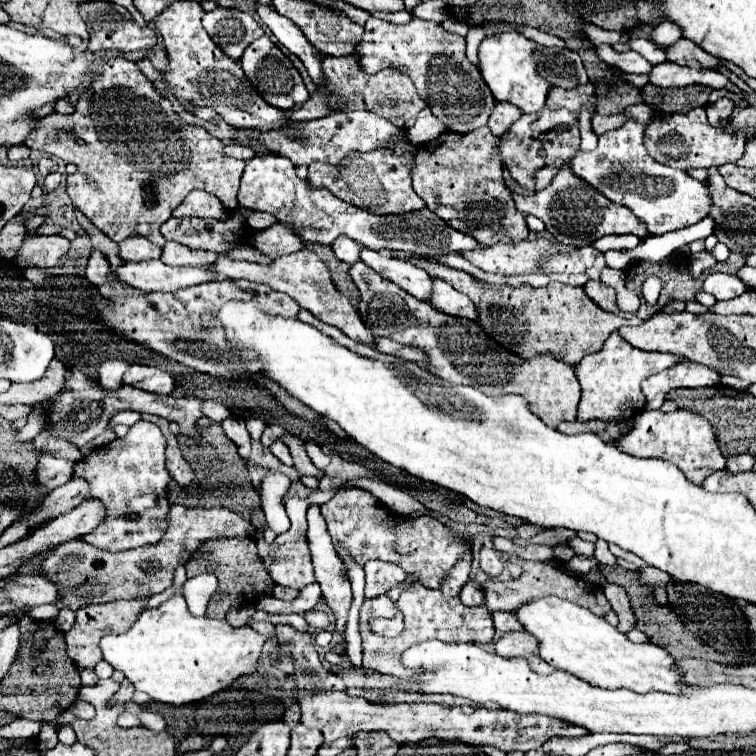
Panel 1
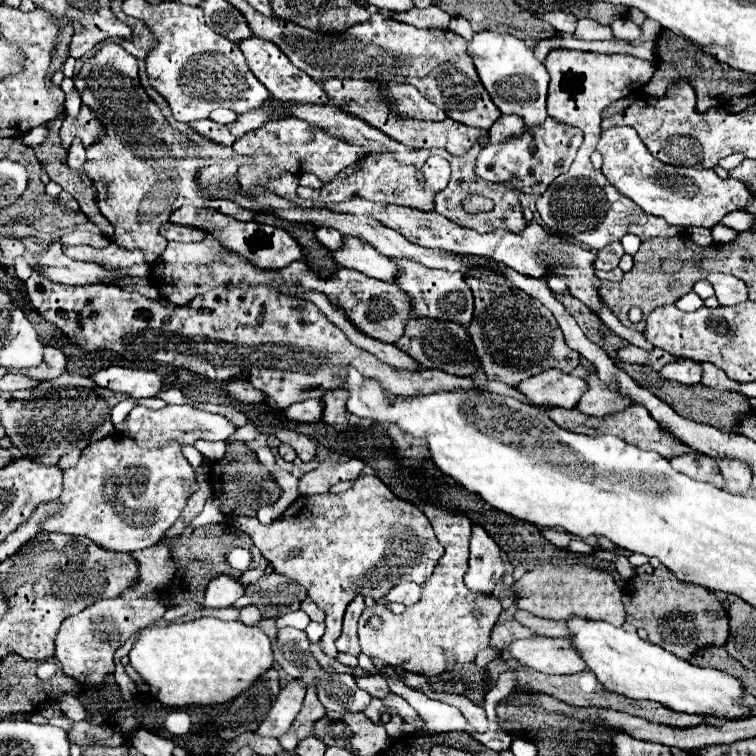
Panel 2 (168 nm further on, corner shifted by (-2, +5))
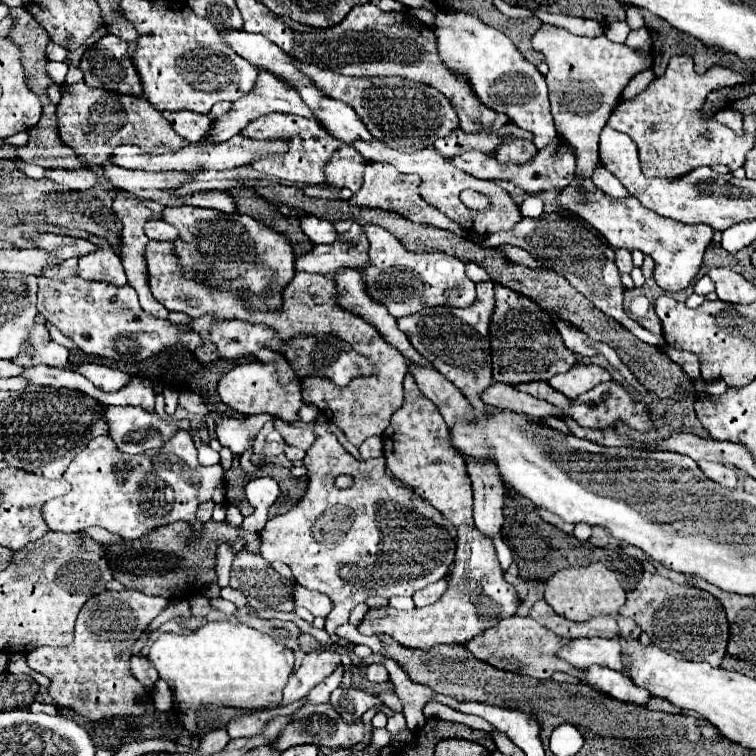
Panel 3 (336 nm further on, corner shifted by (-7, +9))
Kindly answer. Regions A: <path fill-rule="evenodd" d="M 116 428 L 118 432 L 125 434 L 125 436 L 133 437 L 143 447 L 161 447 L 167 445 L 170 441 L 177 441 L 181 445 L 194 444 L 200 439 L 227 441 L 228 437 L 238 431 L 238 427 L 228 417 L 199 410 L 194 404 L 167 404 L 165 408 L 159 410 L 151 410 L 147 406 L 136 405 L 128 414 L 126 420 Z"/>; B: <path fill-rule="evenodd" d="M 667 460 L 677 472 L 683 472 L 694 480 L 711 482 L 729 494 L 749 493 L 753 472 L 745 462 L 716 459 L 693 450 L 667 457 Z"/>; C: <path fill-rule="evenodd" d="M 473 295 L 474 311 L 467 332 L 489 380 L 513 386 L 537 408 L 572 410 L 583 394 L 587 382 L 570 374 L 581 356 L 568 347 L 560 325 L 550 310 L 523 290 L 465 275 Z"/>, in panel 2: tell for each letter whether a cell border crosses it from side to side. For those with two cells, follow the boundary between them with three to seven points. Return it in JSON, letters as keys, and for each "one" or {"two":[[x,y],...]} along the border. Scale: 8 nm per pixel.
{"A":"one","B":{"two":[[717,459],[716,461],[723,479],[723,488]]},"C":{"two":[[569,373],[558,367],[546,367],[533,375],[519,380],[514,386]]}}

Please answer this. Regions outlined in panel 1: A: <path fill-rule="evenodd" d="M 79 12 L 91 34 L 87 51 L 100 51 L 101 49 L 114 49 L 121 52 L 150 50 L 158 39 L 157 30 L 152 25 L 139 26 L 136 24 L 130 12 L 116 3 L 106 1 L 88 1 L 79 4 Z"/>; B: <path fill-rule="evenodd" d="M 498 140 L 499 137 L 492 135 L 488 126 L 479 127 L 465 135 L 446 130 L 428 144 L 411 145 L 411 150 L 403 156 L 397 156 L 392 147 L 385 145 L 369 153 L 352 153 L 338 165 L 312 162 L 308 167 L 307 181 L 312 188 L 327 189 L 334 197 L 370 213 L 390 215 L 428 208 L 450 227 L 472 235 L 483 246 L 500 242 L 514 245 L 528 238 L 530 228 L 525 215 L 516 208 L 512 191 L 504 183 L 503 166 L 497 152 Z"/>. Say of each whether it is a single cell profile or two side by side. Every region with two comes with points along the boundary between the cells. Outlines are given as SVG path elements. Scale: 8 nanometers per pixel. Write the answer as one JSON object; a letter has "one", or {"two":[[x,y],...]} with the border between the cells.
{"A":"one","B":{"two":[[419,146],[414,153],[414,163],[410,176],[413,190],[427,207]]}}

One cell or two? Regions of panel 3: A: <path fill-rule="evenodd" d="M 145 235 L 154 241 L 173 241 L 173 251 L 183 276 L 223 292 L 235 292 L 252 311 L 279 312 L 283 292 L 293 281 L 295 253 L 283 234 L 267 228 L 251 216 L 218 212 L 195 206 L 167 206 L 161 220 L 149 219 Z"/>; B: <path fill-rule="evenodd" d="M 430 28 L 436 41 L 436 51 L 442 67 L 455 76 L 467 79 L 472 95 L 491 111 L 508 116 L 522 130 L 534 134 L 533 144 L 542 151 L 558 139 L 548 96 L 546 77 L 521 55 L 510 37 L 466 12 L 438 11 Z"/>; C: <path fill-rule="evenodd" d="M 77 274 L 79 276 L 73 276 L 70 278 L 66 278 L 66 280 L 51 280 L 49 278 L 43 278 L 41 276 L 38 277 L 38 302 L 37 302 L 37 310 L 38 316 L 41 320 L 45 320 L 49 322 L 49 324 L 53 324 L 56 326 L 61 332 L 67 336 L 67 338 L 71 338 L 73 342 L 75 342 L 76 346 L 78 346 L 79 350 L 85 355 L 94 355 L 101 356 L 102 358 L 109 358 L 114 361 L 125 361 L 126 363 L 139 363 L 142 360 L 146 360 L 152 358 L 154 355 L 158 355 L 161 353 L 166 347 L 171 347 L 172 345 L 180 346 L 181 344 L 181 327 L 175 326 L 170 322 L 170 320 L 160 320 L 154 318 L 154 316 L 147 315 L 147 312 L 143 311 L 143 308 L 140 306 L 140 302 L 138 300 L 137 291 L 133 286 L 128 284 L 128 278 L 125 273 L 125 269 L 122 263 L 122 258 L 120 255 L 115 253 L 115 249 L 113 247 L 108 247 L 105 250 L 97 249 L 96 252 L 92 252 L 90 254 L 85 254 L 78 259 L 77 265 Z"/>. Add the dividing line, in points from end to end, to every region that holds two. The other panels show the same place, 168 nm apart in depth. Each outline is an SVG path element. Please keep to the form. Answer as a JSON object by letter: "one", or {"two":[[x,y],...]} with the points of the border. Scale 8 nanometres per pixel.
{"A":{"two":[[161,220],[170,223],[177,231],[174,241]]},"B":"one","C":{"two":[[78,276],[88,280],[103,280],[114,285],[127,283]]}}

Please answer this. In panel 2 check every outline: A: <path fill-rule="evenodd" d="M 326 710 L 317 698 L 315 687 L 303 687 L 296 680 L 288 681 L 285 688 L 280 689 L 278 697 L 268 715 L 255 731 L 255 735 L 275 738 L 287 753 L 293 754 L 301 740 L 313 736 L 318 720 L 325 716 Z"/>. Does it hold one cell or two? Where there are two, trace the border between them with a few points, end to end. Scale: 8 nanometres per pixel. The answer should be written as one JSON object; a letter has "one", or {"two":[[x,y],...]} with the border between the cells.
{"A":{"two":[[307,689],[300,709],[289,729],[277,739]]}}

